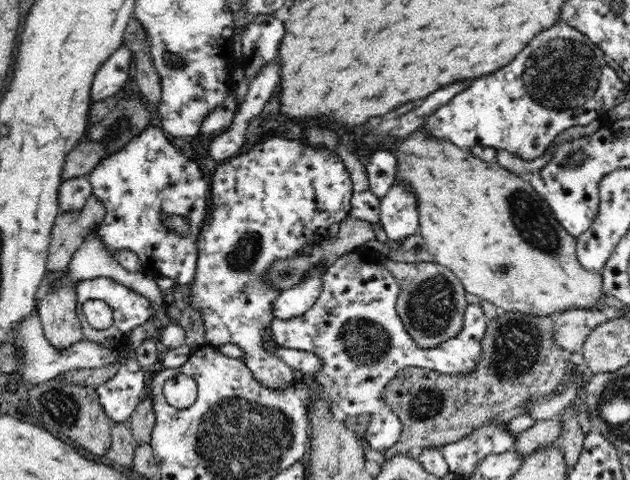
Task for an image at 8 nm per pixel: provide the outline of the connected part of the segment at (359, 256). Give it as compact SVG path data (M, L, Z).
M368 245L363 249L352 250L351 252L345 253L341 257L337 257L329 268L326 270L325 275L323 276L323 290L319 294L318 300L312 305L311 309L301 315L301 317L293 317L293 319L283 319L283 321L277 321L273 323L269 329L270 333L273 335L273 339L275 343L283 348L295 349L297 351L307 351L309 353L313 353L313 355L319 357L321 359L321 369L316 371L312 376L314 383L319 385L322 389L322 392L327 396L327 398L331 401L331 403L336 407L338 413L340 415L349 415L349 416L357 416L367 414L372 418L367 429L365 429L365 439L368 441L369 446L377 451L385 451L389 449L400 437L402 432L402 424L400 423L400 419L398 415L393 413L393 410L385 404L385 400L383 400L383 391L385 391L385 387L393 381L393 377L401 371L401 369L405 368L429 368L431 370L435 370L439 373L443 374L466 374L467 372L473 371L475 369L476 364L481 359L481 338L485 335L485 330L488 325L487 318L485 317L485 313L479 304L469 304L464 311L464 322L461 331L451 339L443 341L437 345L437 347L433 347L433 349L423 349L420 347L415 340L409 335L409 332L405 329L405 324L399 318L399 314L397 314L396 301L397 297L399 297L401 292L401 287L397 282L397 279L389 273L389 268L386 266L387 258L382 255L380 249L377 249L375 245Z

